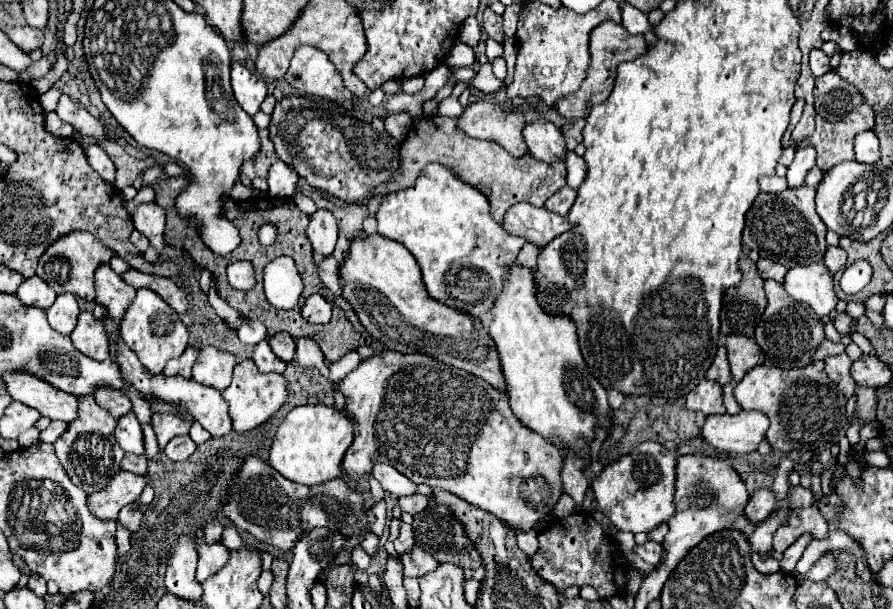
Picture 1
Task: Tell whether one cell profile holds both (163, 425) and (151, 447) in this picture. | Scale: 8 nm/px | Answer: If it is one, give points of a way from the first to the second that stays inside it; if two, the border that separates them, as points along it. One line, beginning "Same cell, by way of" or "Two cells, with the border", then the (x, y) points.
Two cells, with the border (152, 424), (152, 427), (154, 428), (154, 433), (156, 434), (160, 449), (162, 451)

